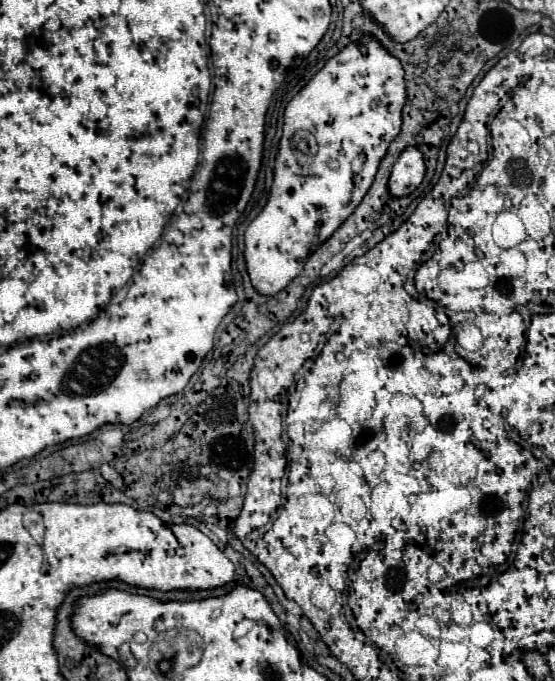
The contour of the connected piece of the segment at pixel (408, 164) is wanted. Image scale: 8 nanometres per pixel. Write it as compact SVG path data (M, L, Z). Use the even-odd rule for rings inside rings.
M407 147L399 161L393 165L391 177L389 177L389 189L395 197L411 195L425 177L425 159L419 147Z

